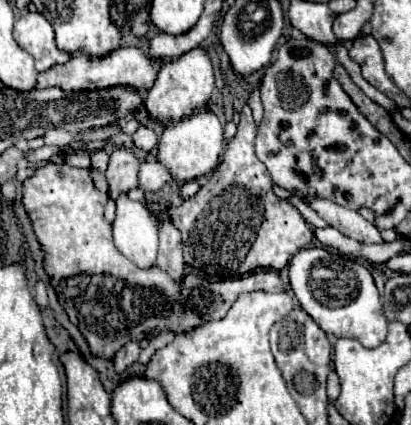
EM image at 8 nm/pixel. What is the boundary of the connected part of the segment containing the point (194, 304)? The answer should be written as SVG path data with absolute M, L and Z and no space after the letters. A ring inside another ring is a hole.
M47 163L23 181L21 203L45 253L43 267L61 307L71 321L75 319L91 353L101 359L113 359L131 339L141 341L161 331L185 333L207 321L223 319L241 293L279 293L287 289L273 269L259 269L221 283L211 283L197 275L185 275L181 283L175 283L159 267L145 271L133 263L125 263L125 257L113 245L111 225L103 217L107 197L93 185L89 169Z

